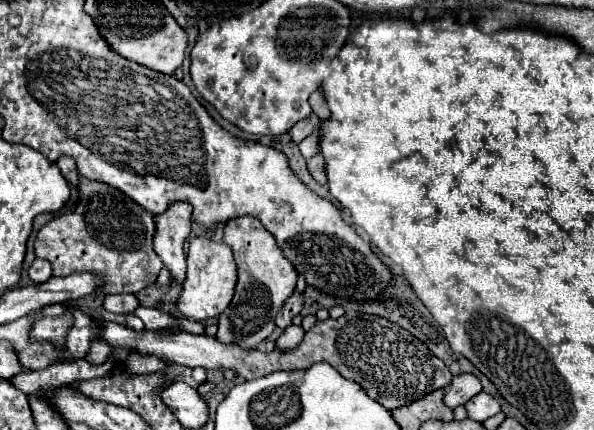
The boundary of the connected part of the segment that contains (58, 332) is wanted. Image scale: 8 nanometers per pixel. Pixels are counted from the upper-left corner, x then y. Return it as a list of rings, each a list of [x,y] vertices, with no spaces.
[[[64,314],[60,318],[40,318],[32,330],[32,340],[48,340],[54,344],[64,344],[64,334],[72,324],[72,316]]]

